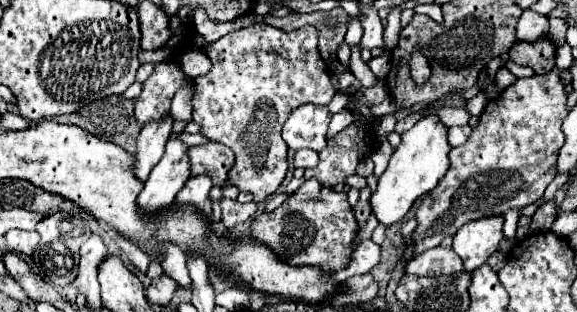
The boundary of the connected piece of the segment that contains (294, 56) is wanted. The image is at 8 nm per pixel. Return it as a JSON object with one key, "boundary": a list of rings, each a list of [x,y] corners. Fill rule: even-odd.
{"boundary":[[[260,23],[260,25],[240,29],[240,31],[232,31],[214,43],[206,43],[206,39],[202,35],[198,35],[196,29],[188,29],[186,45],[196,51],[206,53],[208,59],[212,61],[212,69],[206,75],[188,77],[182,71],[178,57],[170,57],[166,61],[154,63],[154,73],[142,83],[142,93],[134,101],[134,117],[140,127],[144,127],[152,121],[164,119],[170,113],[170,101],[172,101],[174,93],[180,87],[192,85],[192,89],[194,89],[194,99],[192,99],[194,123],[200,125],[200,133],[204,137],[208,137],[210,141],[218,141],[218,143],[230,147],[232,151],[236,151],[236,163],[228,171],[228,183],[236,185],[240,191],[252,193],[254,201],[260,203],[280,187],[280,183],[288,171],[288,161],[286,161],[288,145],[284,143],[284,139],[280,135],[288,115],[296,107],[306,105],[306,103],[328,105],[332,101],[332,97],[336,95],[330,73],[326,71],[326,63],[318,51],[318,31],[312,25],[306,25],[298,31],[286,33],[272,25]]]}

